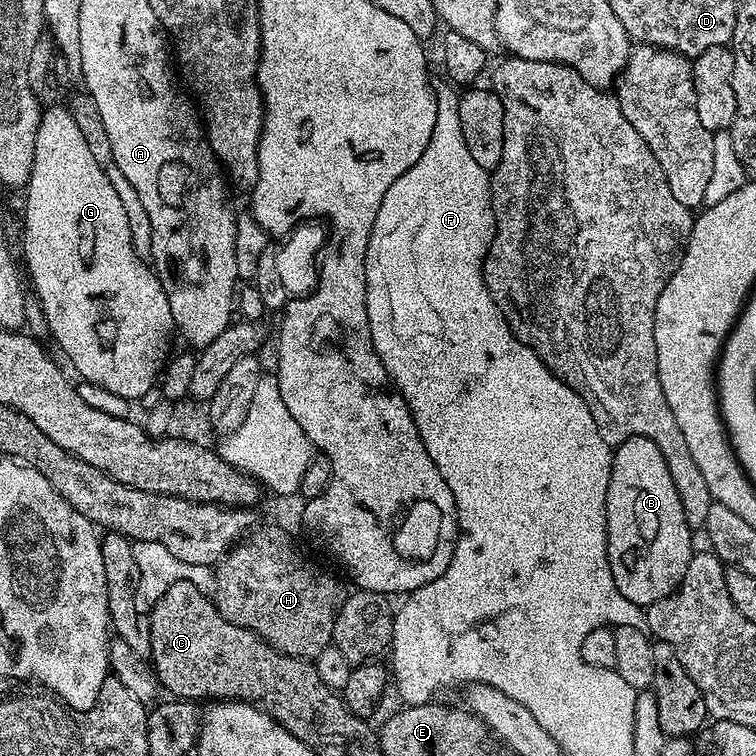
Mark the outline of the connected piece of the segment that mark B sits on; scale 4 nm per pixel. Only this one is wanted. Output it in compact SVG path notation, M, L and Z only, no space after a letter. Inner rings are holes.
M635 436L615 445L610 486L606 490L606 534L608 561L610 574L614 574L614 586L618 586L618 590L626 594L630 602L641 606L653 604L658 602L658 598L666 598L666 594L670 594L682 582L686 566L690 566L690 558L694 554L694 530L686 522L682 498L678 498L678 490L674 490L674 478L670 478L666 458L662 458L662 450L658 450L658 446L650 442L650 438Z

